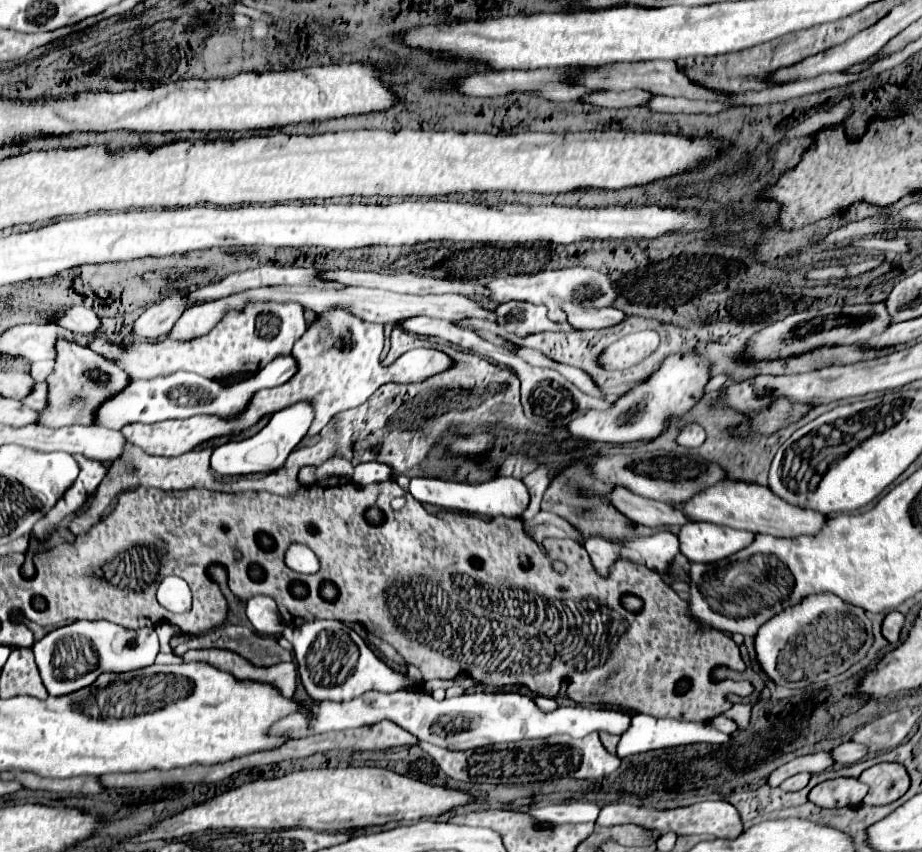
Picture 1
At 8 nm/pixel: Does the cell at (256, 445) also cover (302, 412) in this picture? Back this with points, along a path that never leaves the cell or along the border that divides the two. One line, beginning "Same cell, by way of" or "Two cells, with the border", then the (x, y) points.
Same cell, by way of (278, 430)

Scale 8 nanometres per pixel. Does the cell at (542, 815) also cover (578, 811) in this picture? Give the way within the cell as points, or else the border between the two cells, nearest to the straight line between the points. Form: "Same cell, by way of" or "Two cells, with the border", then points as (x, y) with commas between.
Same cell, by way of (564, 809)

